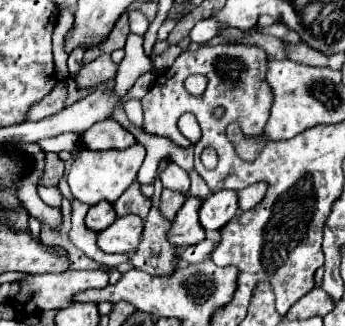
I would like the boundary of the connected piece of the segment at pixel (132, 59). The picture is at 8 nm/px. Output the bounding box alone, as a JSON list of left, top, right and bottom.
[117,33,153,93]

